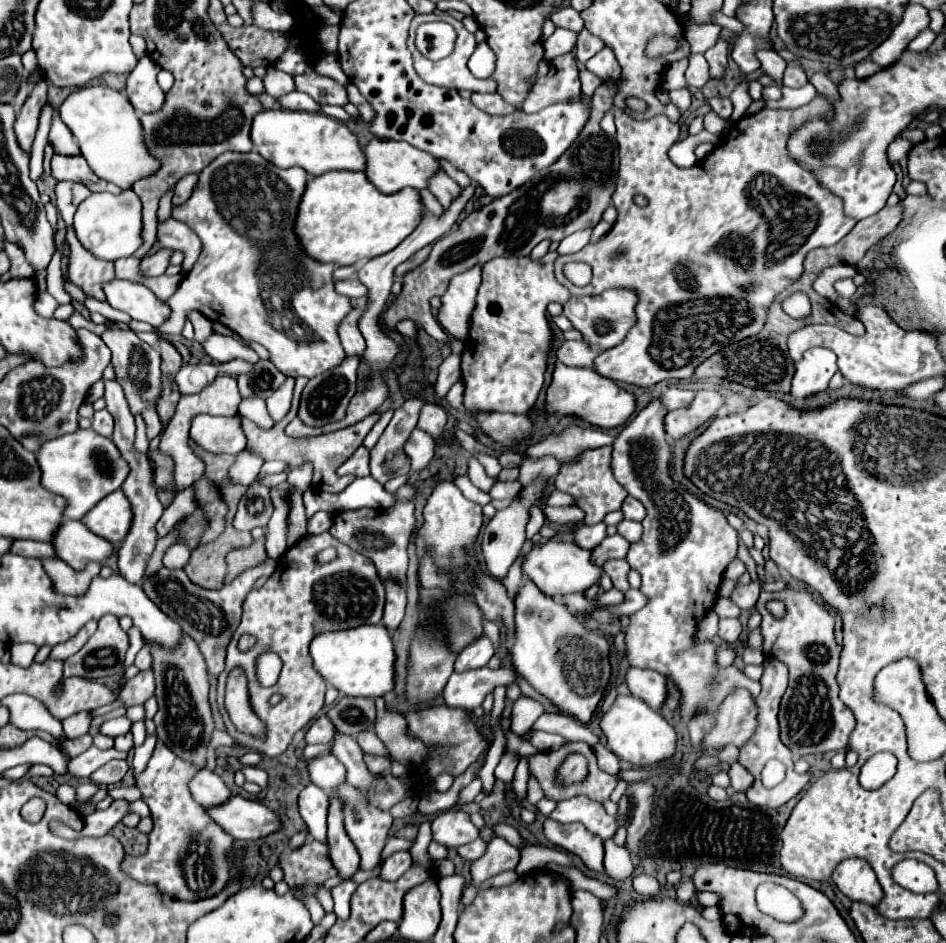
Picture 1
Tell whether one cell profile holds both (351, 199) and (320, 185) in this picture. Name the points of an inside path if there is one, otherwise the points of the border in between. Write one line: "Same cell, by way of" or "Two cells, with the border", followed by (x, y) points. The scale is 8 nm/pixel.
Same cell, by way of (334, 194)

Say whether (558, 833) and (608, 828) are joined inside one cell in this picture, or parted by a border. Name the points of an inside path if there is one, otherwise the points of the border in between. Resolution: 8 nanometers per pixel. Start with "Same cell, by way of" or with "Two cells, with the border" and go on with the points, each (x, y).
Two cells, with the border (550, 817), (557, 822), (561, 822), (561, 824), (580, 822), (587, 827), (587, 830), (604, 839)

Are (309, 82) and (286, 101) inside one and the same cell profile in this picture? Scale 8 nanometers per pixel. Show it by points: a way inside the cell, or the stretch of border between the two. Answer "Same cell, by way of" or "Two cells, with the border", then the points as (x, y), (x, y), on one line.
Two cells, with the border (296, 89), (299, 92), (304, 92), (305, 94), (308, 94), (311, 98), (313, 98), (313, 100), (315, 100), (315, 102), (318, 102), (321, 105)

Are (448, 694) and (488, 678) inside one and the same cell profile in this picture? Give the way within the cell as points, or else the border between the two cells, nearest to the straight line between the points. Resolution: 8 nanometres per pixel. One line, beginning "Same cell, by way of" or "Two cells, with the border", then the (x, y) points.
Same cell, by way of (450, 697), (472, 692)

